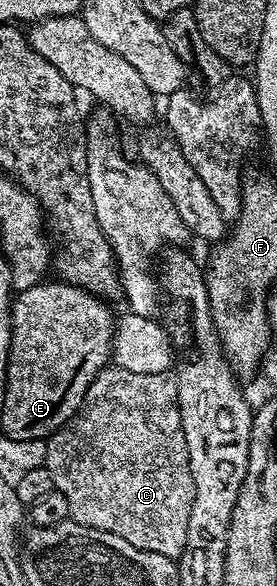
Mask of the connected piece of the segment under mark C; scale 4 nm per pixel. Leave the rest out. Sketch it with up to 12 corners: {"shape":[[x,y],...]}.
{"shape":[[109,365],[44,458],[71,522],[176,561],[171,374]]}

